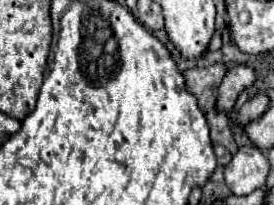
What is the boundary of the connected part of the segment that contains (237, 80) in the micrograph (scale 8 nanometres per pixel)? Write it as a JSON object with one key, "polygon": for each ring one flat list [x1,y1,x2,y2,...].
{"polygon":[[237,65,235,69,227,71,225,79,219,85,219,97,217,97,215,109,223,111,223,113,231,111,233,105,235,105,235,99,239,97,239,93,245,87,253,85,253,81,255,81,255,71,247,65]]}

